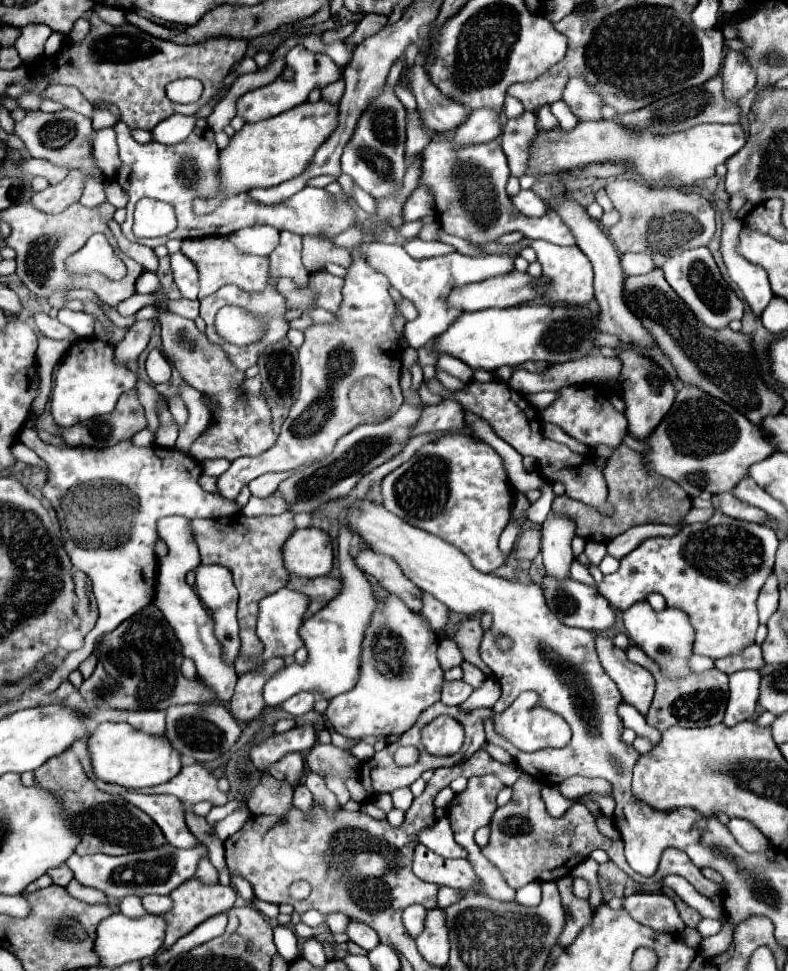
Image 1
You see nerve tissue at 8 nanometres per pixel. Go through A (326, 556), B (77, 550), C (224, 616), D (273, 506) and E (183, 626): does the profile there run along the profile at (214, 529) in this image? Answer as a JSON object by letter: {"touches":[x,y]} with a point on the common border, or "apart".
{"A":{"touches":[282,554]},"B":{"touches":[215,517]},"C":{"touches":[237,601]},"D":{"touches":[263,515]},"E":{"touches":[194,541]}}

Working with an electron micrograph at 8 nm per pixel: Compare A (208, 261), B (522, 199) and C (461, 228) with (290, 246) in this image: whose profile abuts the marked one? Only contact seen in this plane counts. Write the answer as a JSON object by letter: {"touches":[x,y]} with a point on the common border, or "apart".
{"A":{"touches":[269,270]},"B":"apart","C":"apart"}

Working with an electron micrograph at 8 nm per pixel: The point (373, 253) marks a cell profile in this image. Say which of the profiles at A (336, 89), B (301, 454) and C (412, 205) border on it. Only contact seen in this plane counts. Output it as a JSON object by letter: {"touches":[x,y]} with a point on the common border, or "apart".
{"A":"apart","B":{"touches":[372,266]},"C":"apart"}

